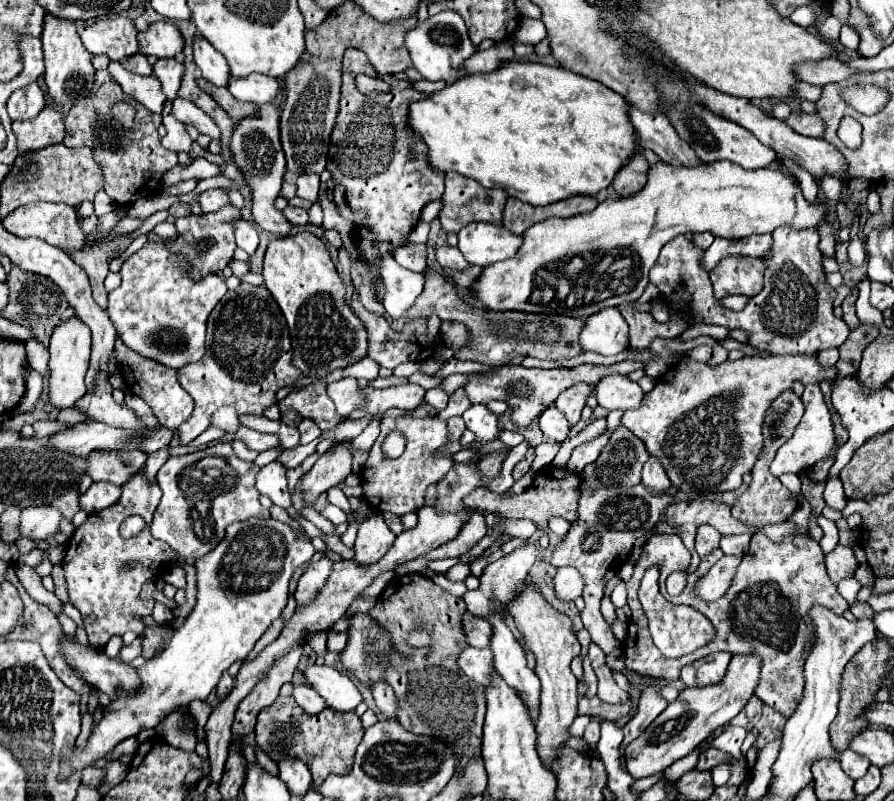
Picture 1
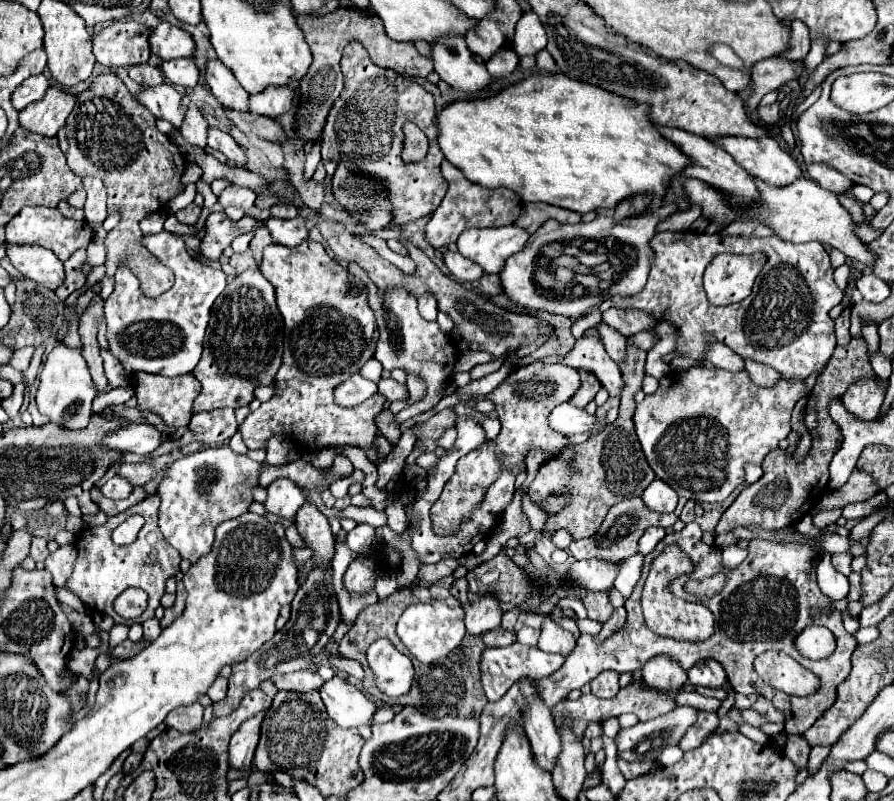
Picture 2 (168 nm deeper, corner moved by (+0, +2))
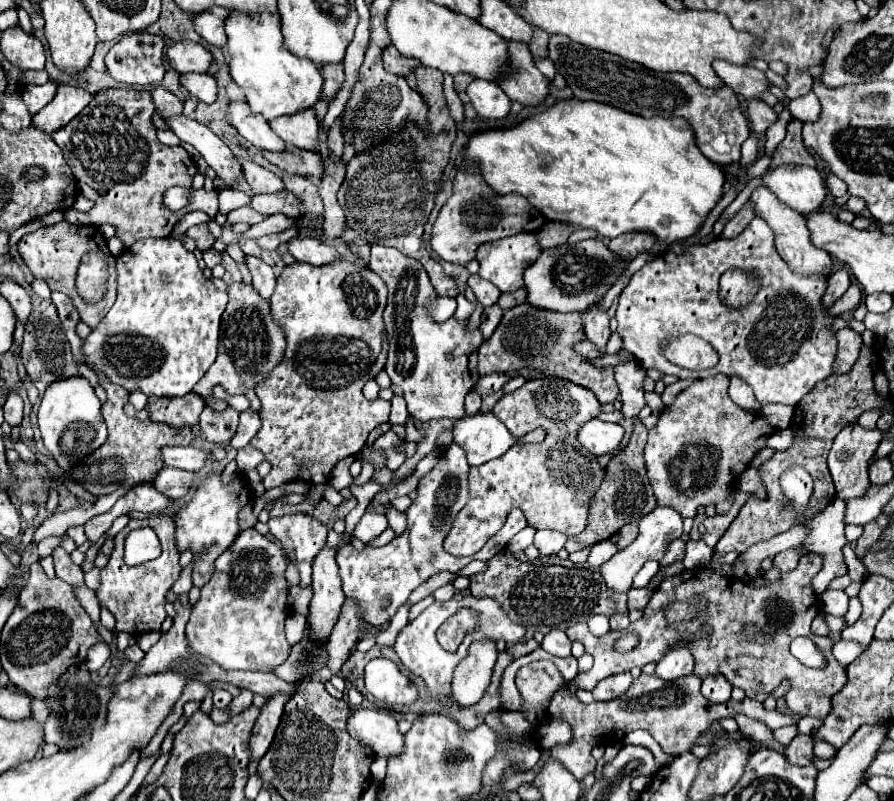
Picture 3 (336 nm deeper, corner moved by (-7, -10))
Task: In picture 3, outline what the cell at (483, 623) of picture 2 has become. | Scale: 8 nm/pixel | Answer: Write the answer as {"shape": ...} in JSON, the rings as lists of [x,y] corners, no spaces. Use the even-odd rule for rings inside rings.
{"shape":[[[482,639],[470,645],[468,655],[456,665],[452,695],[460,705],[474,705],[486,691],[498,651],[494,639]]]}

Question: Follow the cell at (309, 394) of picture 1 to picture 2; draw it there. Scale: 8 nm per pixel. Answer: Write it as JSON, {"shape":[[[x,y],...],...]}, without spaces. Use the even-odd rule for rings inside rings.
{"shape":[[[305,241],[299,247],[269,245],[263,253],[259,271],[267,281],[273,283],[277,295],[277,307],[285,321],[285,353],[283,363],[275,375],[275,393],[269,401],[261,403],[257,411],[251,411],[247,419],[239,425],[239,433],[249,449],[265,449],[267,439],[275,435],[287,435],[299,453],[313,451],[315,441],[319,439],[319,449],[333,445],[371,445],[377,427],[373,417],[383,409],[386,398],[379,392],[355,407],[339,407],[333,397],[333,389],[343,383],[347,377],[357,373],[373,357],[373,331],[375,317],[367,305],[367,287],[349,275],[349,271],[329,257],[325,247],[315,241]]]}

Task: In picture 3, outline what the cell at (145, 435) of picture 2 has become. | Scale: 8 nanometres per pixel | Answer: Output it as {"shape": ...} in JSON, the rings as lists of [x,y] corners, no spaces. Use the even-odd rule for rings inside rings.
{"shape":[[[162,447],[162,463],[184,471],[200,469],[208,459],[208,451],[200,447]]]}

